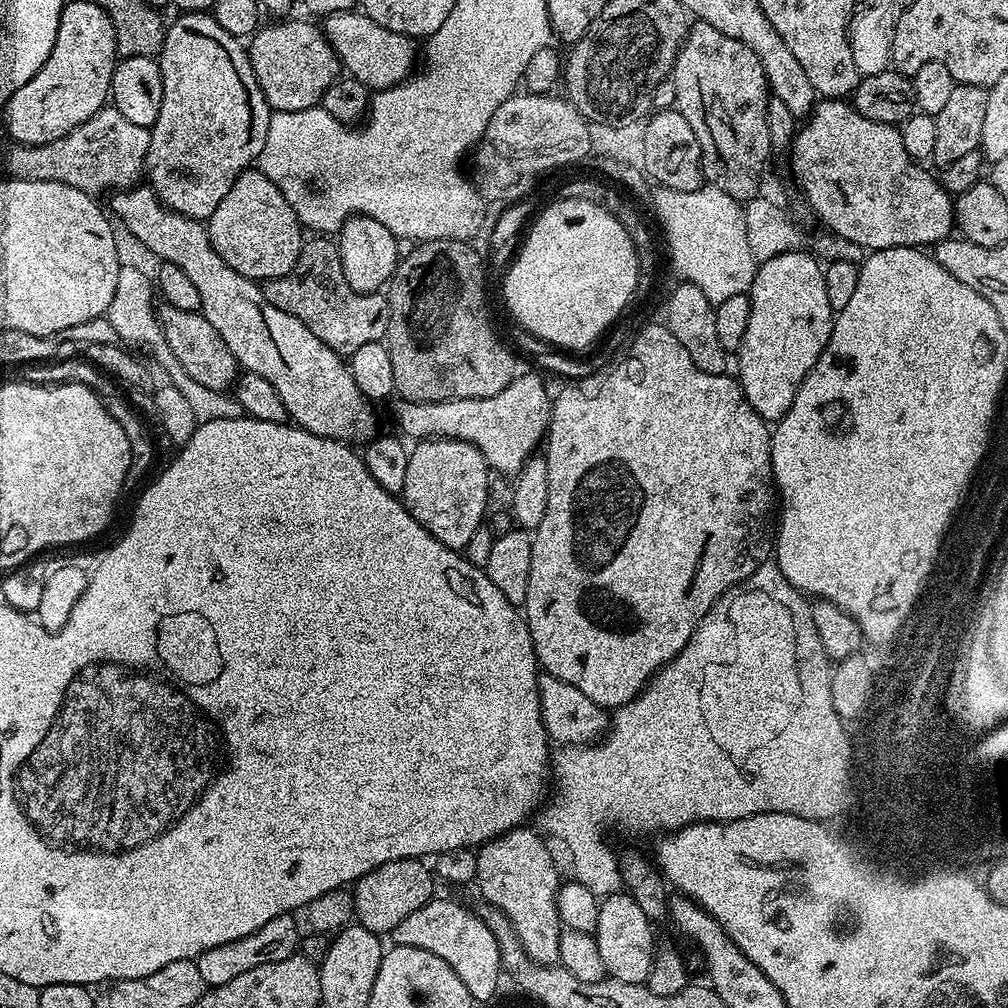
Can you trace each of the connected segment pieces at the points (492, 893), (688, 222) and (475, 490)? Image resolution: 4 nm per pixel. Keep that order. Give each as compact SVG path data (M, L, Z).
M521 826L480 845L476 852L478 870L474 884L480 887L487 903L507 916L529 958L535 964L552 966L558 961L558 938L562 927L556 905L562 877L551 850L544 845L545 837L537 832Z
M703 184L694 191L665 187L656 194L656 202L675 267L680 268L681 275L704 286L714 306L751 289L758 262L750 252L744 207L738 200L717 187Z
M425 438L415 447L408 454L406 486L402 493L404 507L442 546L467 549L474 530L485 523L489 511L490 469L486 458L465 440Z

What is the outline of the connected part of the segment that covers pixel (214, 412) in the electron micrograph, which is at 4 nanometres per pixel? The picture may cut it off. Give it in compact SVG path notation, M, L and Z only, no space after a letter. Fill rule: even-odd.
M128 263L121 265L114 300L106 313L117 337L123 343L130 342L136 346L148 348L151 354L156 356L157 364L169 375L171 384L185 395L186 402L194 409L197 424L245 415L244 407L233 395L214 391L195 381L194 378L190 377L190 374L186 373L182 367L182 362L179 362L178 358L175 357L165 340L163 323L159 319L156 305L154 306L154 296L156 297L153 279L151 282L149 276L136 266Z

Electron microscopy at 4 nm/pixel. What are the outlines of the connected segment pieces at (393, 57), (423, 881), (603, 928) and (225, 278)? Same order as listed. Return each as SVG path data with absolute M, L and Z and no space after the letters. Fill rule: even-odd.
M363 10L331 12L329 16L323 17L322 27L324 36L332 43L343 71L370 90L393 88L395 84L400 84L413 75L417 67L417 41L394 30L386 30L386 26L378 26L378 22L374 22L374 18L367 16Z
M423 859L386 862L386 866L378 866L356 881L352 892L356 907L355 923L377 934L390 934L402 918L414 914L418 906L426 906L426 902L434 896L434 876L429 865L427 868L424 864L427 863Z
M623 890L613 896L603 897L599 905L598 926L594 935L605 973L618 982L644 984L658 947L657 941L652 941L653 922L648 920L646 914L642 914L642 906L638 906L638 902L634 902L634 898Z
M128 186L123 190L116 190L111 193L112 196L112 208L111 211L116 211L115 219L121 220L124 223L124 228L141 244L144 248L149 248L154 255L157 256L157 261L165 264L174 264L181 270L185 271L186 278L190 278L190 282L194 282L194 286L198 290L198 298L200 299L200 311L204 313L206 319L210 322L210 326L214 326L214 330L218 330L218 334L222 334L222 342L226 342L226 346L230 350L230 354L234 354L237 365L245 372L253 372L254 374L262 374L262 378L266 378L266 382L270 382L270 386L274 386L274 390L278 390L278 398L282 398L282 402L286 406L289 417L299 427L306 429L308 432L313 432L319 436L325 436L331 440L342 440L345 442L367 442L377 435L378 429L376 429L376 412L371 403L365 401L364 396L358 390L358 386L354 384L354 378L350 374L345 357L340 356L334 350L330 350L330 346L326 346L326 342L322 342L322 338L318 338L312 333L309 328L302 322L298 322L298 318L294 318L294 314L286 314L286 310L278 310L278 306L274 306L274 302L270 302L264 297L263 287L255 280L248 280L242 274L238 274L238 270L234 270L230 266L226 266L226 262L222 262L222 254L218 254L218 250L214 250L214 246L210 242L208 237L207 227L201 221L190 218L189 216L183 216L177 212L172 212L165 204L161 204L160 199L156 197L155 192L151 187L143 186Z

